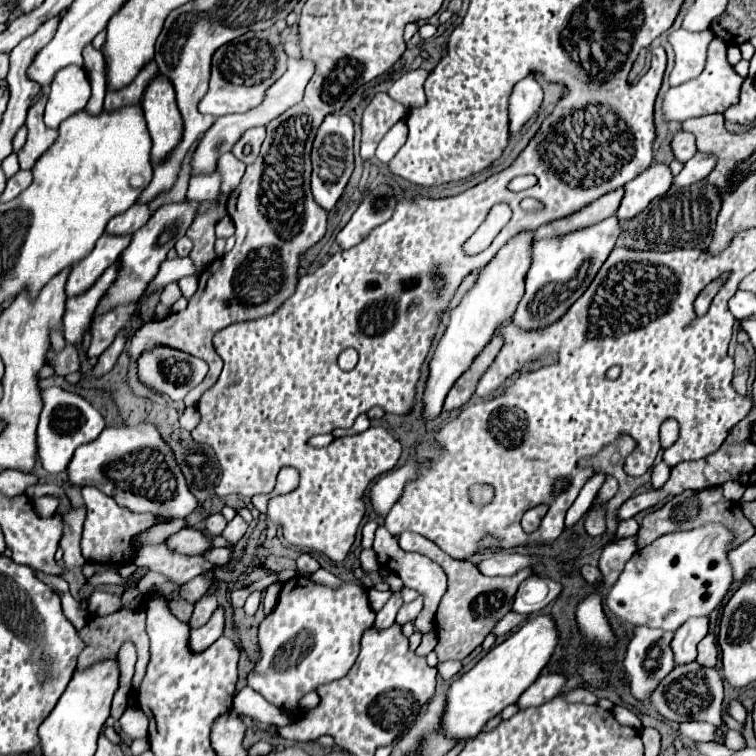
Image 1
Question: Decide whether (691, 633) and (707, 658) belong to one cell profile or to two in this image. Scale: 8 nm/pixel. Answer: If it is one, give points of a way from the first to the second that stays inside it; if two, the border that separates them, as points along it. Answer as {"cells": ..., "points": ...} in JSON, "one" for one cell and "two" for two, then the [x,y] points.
{"cells":"two","points":[[695,661],[697,656],[697,645],[700,643],[700,640],[704,636],[707,636],[709,634]]}

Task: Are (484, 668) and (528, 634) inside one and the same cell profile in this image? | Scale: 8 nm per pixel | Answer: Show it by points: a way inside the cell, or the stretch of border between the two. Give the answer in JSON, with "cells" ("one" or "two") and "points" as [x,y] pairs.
{"cells":"one","points":[[517,640]]}

